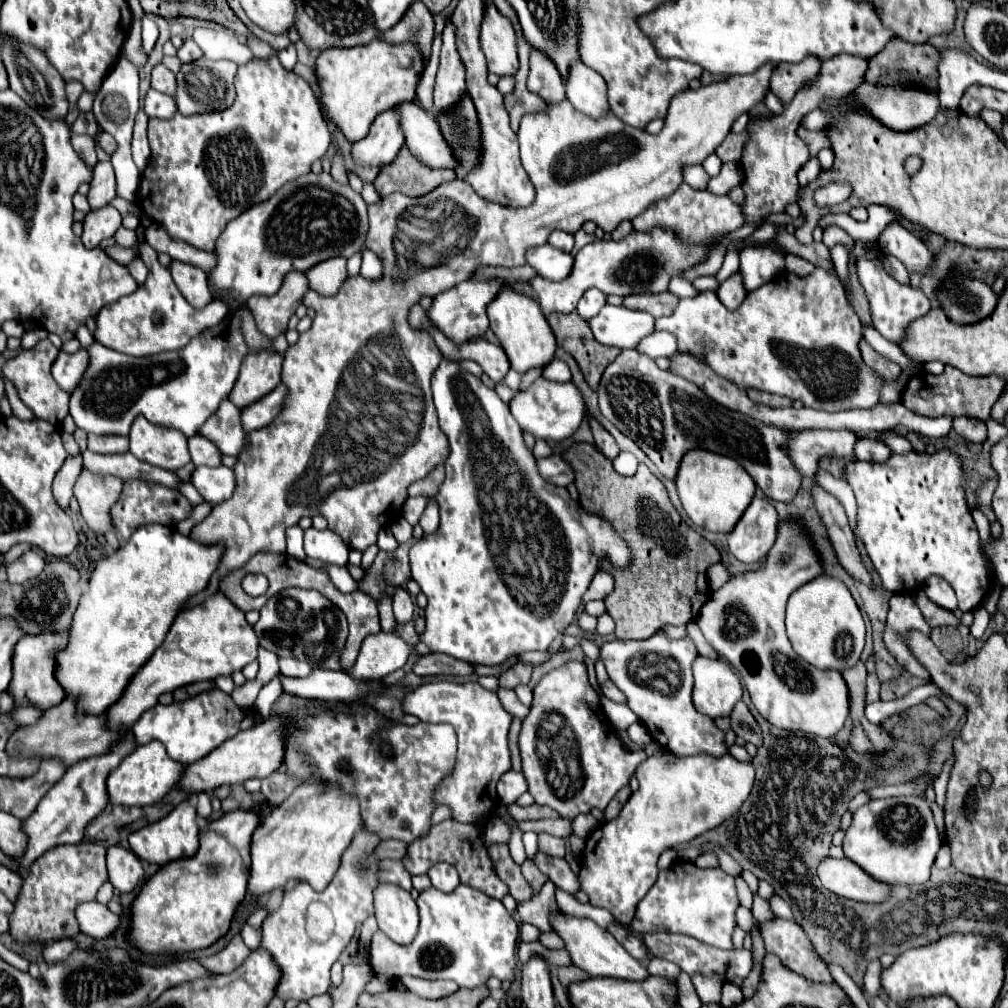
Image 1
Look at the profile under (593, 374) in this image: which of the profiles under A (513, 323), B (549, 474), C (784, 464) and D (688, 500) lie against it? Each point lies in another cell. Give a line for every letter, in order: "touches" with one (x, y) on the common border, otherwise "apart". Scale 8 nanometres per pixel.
A: touches (551, 329)
B: apart
C: touches (605, 368)
D: apart

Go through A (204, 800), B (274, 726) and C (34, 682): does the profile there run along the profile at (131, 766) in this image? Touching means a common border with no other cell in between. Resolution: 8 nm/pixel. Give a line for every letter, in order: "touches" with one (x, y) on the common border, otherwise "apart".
A: apart
B: touches (179, 776)
C: apart

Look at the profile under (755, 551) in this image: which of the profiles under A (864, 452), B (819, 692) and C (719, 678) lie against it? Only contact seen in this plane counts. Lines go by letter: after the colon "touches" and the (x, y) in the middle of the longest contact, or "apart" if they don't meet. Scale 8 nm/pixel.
A: apart
B: touches (774, 539)
C: apart

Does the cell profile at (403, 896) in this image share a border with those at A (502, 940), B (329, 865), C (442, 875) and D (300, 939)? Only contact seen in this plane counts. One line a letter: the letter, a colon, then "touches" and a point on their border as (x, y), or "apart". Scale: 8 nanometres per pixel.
A: touches (414, 935)
B: apart
C: apart
D: touches (373, 899)

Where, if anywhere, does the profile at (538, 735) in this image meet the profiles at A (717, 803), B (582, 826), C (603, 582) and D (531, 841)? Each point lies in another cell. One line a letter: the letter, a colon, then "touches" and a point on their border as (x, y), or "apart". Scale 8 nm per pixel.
A: touches (639, 764)
B: touches (581, 814)
C: apart
D: apart

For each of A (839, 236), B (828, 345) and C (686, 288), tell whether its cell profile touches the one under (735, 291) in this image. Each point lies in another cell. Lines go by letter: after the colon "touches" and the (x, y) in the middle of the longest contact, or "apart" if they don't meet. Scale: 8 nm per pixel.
A: apart
B: touches (724, 304)
C: apart

